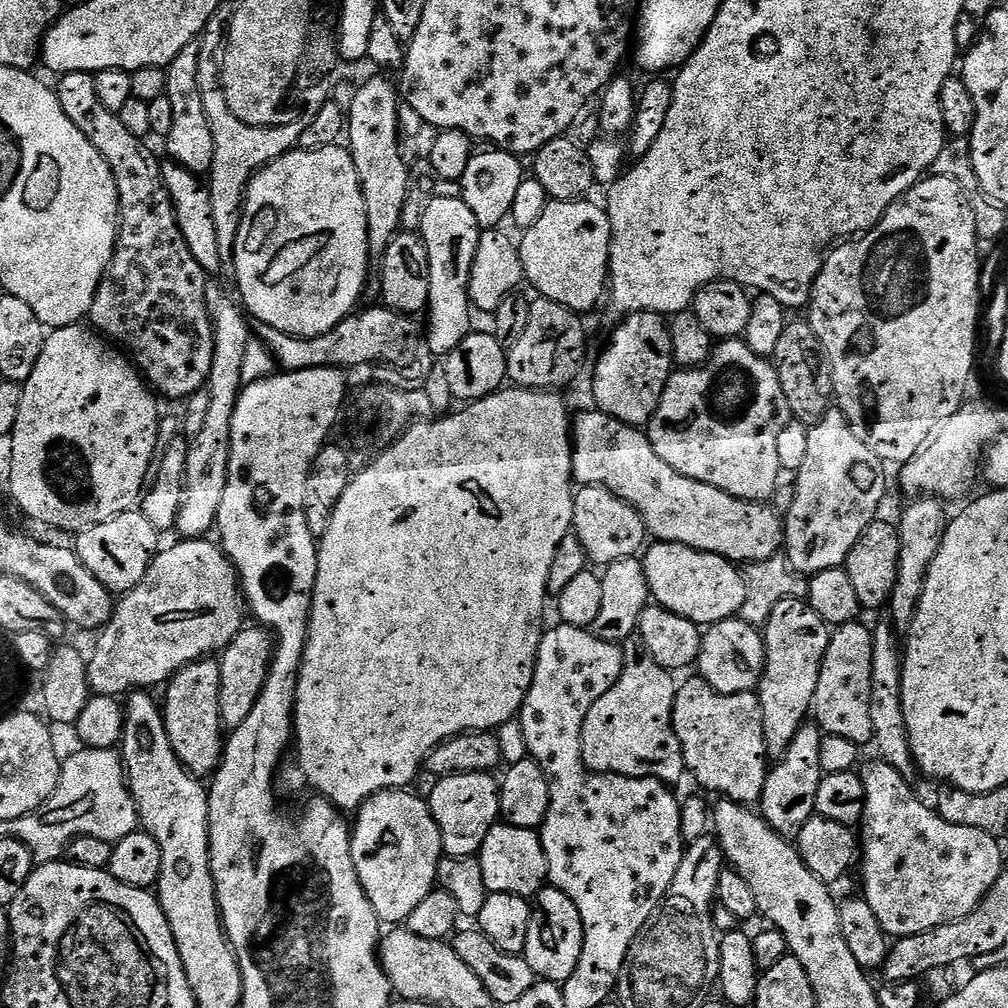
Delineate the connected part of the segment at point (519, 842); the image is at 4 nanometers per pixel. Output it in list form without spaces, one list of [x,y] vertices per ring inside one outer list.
[[[497,822],[490,834],[486,834],[486,842],[482,842],[478,859],[489,892],[532,898],[548,884],[548,863],[539,831]]]

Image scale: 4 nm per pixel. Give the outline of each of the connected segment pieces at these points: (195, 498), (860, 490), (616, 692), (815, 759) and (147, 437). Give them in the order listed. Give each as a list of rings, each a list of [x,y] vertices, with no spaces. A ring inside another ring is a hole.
[[[220,300],[210,308],[214,358],[210,362],[206,385],[208,405],[202,430],[188,440],[184,489],[180,495],[180,509],[174,529],[180,540],[205,539],[209,535],[208,531],[216,528],[218,506],[222,506],[222,494],[226,494],[230,466],[230,426],[234,422],[234,406],[238,406],[240,390],[245,385],[242,380],[242,362],[250,341],[248,328],[244,325],[245,309],[233,300]]]
[[[833,406],[829,408],[827,414],[811,425],[808,429],[808,437],[810,438],[810,446],[806,449],[806,458],[802,461],[799,472],[795,473],[794,485],[796,493],[794,494],[794,506],[790,507],[787,515],[783,517],[784,522],[784,547],[783,554],[787,556],[788,564],[793,572],[805,578],[817,576],[822,570],[834,570],[835,568],[844,568],[848,562],[850,550],[854,550],[854,542],[858,542],[858,538],[862,538],[862,534],[867,530],[872,521],[877,519],[880,503],[884,500],[884,472],[881,461],[870,450],[870,446],[866,446],[866,442],[856,433],[856,429],[850,426],[850,422],[840,411],[839,407]]]
[[[640,635],[623,641],[622,647],[624,669],[618,682],[590,706],[582,722],[582,762],[592,772],[634,778],[649,776],[676,786],[686,776],[682,746],[672,725],[678,680],[654,660]]]
[[[805,722],[801,725],[798,732],[794,734],[794,740],[790,742],[788,749],[769,767],[768,777],[758,801],[758,812],[779,836],[794,838],[802,830],[802,826],[806,826],[806,822],[810,822],[810,818],[816,815],[818,782],[825,774],[822,770],[820,755],[818,754],[821,746],[822,729],[820,725],[815,722]]]
[[[67,324],[64,328],[51,329],[45,335],[42,354],[38,358],[30,378],[24,381],[22,385],[24,390],[22,406],[18,410],[18,422],[14,426],[10,437],[10,443],[12,443],[12,465],[8,468],[8,488],[12,491],[13,502],[30,519],[37,520],[38,523],[45,524],[48,528],[57,528],[58,531],[69,532],[69,534],[84,532],[90,526],[98,526],[98,522],[106,522],[118,514],[129,511],[135,505],[132,503],[135,500],[137,503],[141,499],[142,489],[149,479],[150,469],[157,459],[158,445],[161,443],[160,412],[156,409],[157,397],[150,391],[144,377],[140,375],[127,355],[121,354],[111,343],[101,339],[95,331],[85,328],[80,324]]]

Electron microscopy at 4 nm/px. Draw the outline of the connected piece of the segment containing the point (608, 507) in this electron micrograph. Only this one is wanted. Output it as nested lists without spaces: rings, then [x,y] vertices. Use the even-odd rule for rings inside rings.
[[[584,486],[575,493],[572,532],[578,542],[582,542],[589,561],[593,565],[600,564],[599,566],[607,566],[619,560],[631,560],[646,544],[644,517],[626,502],[622,502],[622,498],[598,486]]]

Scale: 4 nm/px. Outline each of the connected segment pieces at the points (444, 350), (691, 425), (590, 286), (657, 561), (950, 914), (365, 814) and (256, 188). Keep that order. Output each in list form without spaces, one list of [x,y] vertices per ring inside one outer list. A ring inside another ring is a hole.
[[[459,195],[436,196],[425,203],[418,235],[424,241],[430,266],[428,304],[428,339],[426,345],[433,357],[449,356],[473,331],[474,309],[468,298],[470,270],[474,266],[474,254],[478,254],[478,242],[482,229],[474,218],[474,210],[466,206]]]
[[[724,338],[713,347],[706,363],[673,371],[666,382],[662,402],[658,402],[658,410],[646,426],[646,435],[654,446],[654,454],[658,454],[666,466],[674,466],[678,474],[706,482],[739,500],[764,502],[774,496],[782,480],[778,434],[782,434],[782,426],[786,426],[789,419],[786,394],[782,394],[775,363],[754,354],[743,339]]]
[[[591,199],[554,200],[548,202],[542,210],[541,217],[519,237],[518,247],[525,281],[537,288],[539,295],[545,300],[553,300],[566,306],[572,312],[585,314],[599,300],[603,301],[608,286],[608,258],[612,227],[608,221],[608,213],[603,207],[591,204]]]
[[[652,542],[643,553],[642,563],[651,599],[666,611],[695,624],[711,626],[733,619],[746,601],[745,573],[718,554],[699,552],[685,544]]]
[[[879,758],[873,764],[862,768],[860,777],[866,786],[864,799],[864,819],[862,829],[862,864],[864,860],[864,889],[862,895],[874,910],[878,922],[882,922],[882,930],[889,937],[913,936],[926,930],[934,930],[934,926],[942,926],[946,922],[954,922],[958,918],[966,918],[978,902],[998,882],[998,874],[1006,862],[1006,856],[1000,844],[991,832],[983,832],[974,826],[958,826],[954,822],[946,822],[936,813],[935,807],[923,804],[916,797],[909,781],[894,766],[890,766]]]
[[[390,788],[386,792],[376,792],[355,813],[350,828],[352,838],[352,857],[358,870],[362,890],[370,898],[376,917],[388,926],[400,926],[408,921],[410,914],[437,887],[436,871],[444,856],[442,834],[438,822],[432,817],[427,799],[423,795],[415,796],[412,790]]]
[[[347,147],[293,150],[271,160],[253,176],[244,191],[230,267],[236,271],[236,288],[247,315],[261,320],[265,329],[291,336],[317,336],[334,330],[357,307],[368,260],[364,195]]]

